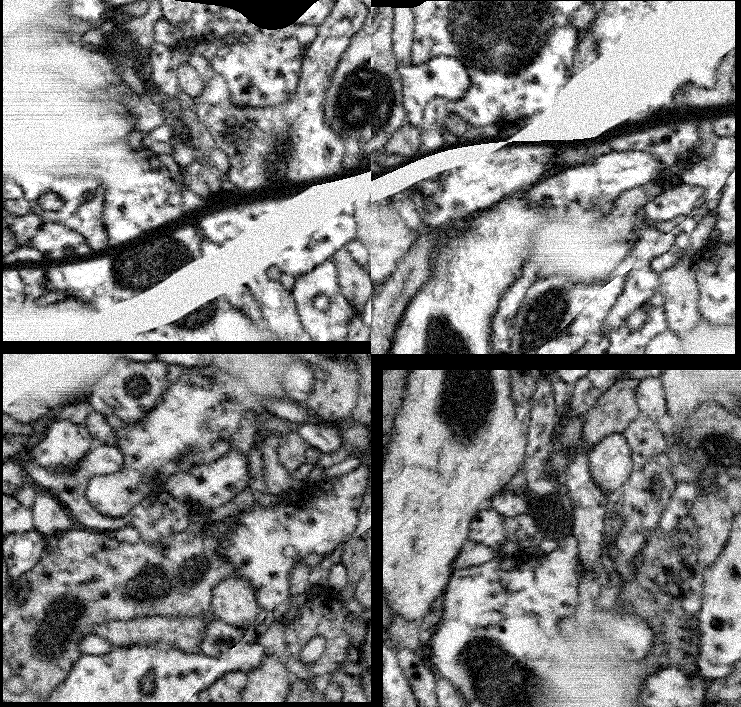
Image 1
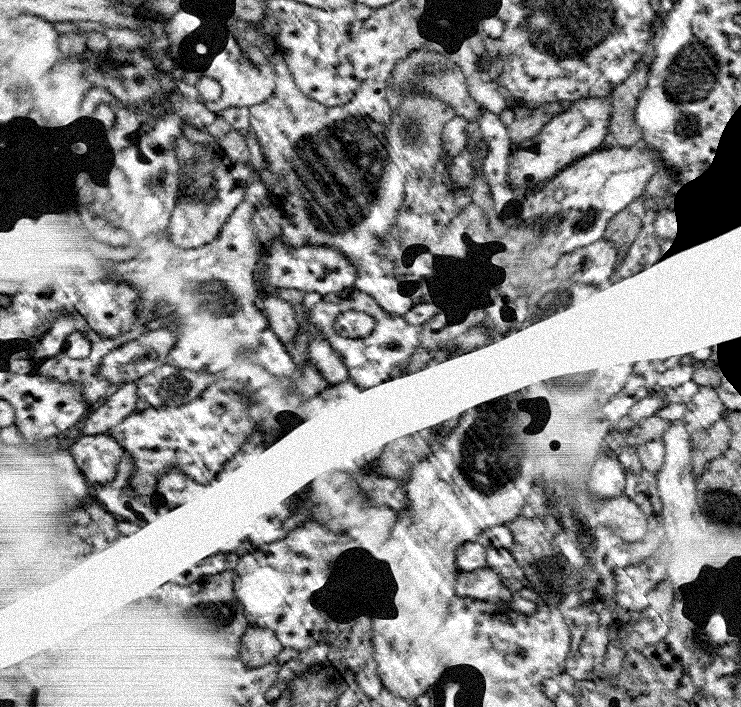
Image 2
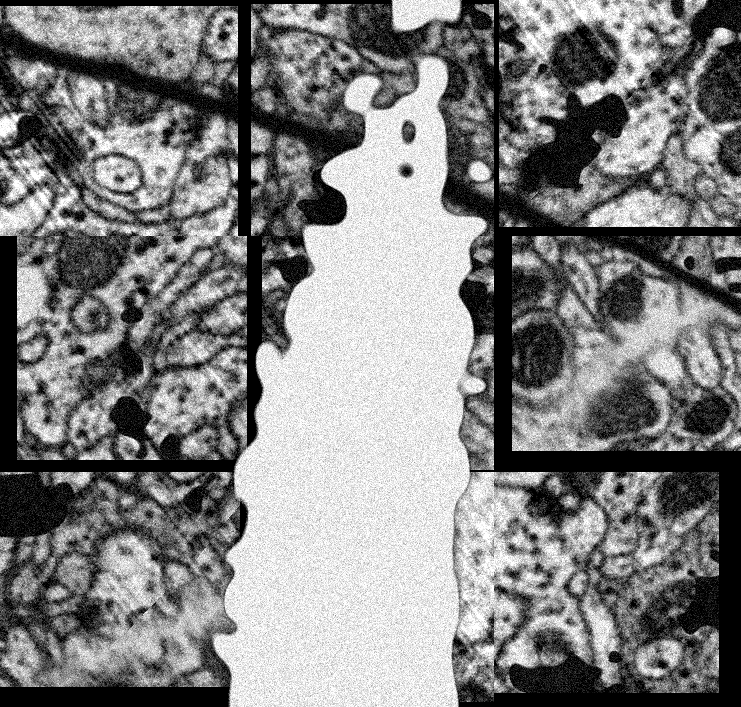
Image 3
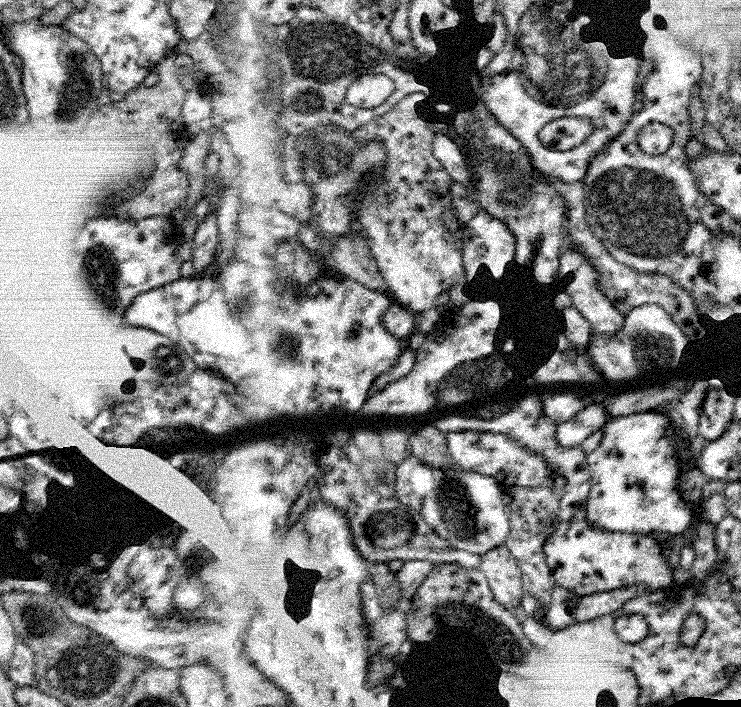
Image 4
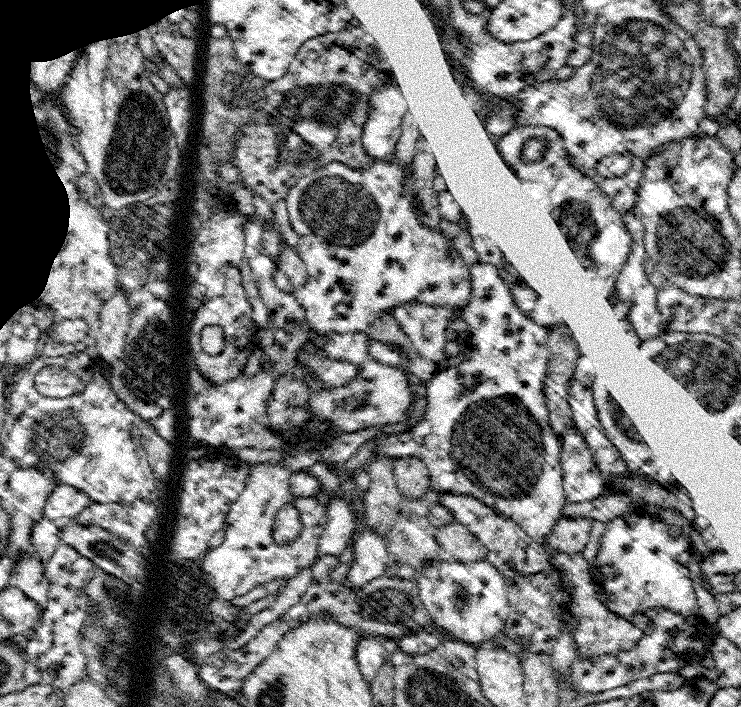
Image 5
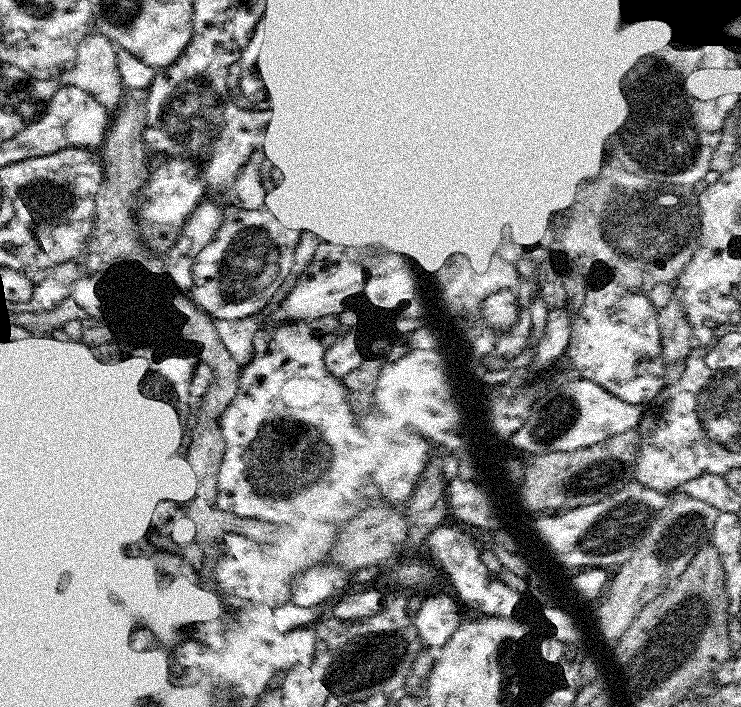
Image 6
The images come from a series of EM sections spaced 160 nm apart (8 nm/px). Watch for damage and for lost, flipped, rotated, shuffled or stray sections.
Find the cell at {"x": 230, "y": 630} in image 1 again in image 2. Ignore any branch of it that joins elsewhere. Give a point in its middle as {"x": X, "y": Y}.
{"x": 248, "y": 687}

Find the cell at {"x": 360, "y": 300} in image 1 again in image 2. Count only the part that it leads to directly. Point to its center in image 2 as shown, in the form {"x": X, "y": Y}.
{"x": 339, "y": 172}

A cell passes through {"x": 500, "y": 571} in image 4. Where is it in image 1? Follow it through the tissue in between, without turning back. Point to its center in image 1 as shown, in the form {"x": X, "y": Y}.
{"x": 235, "y": 601}

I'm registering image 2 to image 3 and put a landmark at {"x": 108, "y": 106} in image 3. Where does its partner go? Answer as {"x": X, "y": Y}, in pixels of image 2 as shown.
{"x": 99, "y": 95}

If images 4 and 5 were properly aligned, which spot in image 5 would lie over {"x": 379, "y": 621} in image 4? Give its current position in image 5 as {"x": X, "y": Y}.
{"x": 377, "y": 694}

